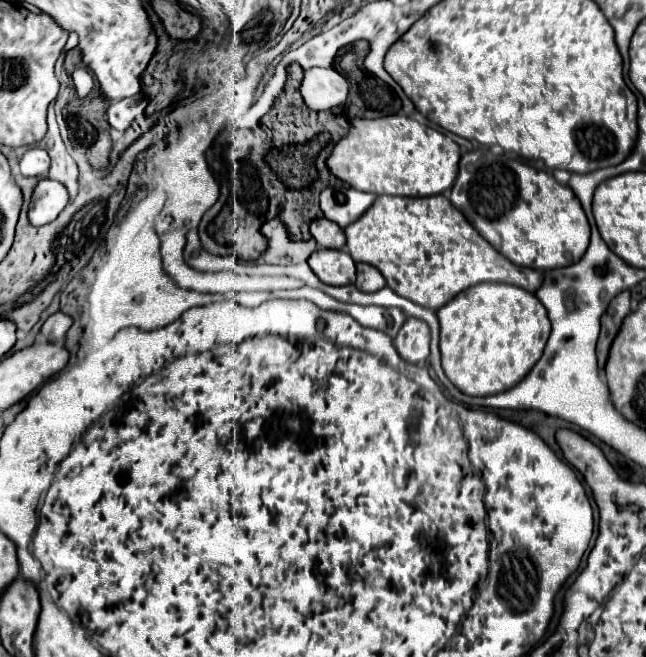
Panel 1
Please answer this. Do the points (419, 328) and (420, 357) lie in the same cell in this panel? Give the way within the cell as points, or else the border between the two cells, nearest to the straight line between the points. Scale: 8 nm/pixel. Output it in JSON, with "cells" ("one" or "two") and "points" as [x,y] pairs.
{"cells":"one","points":[[424,342]]}

